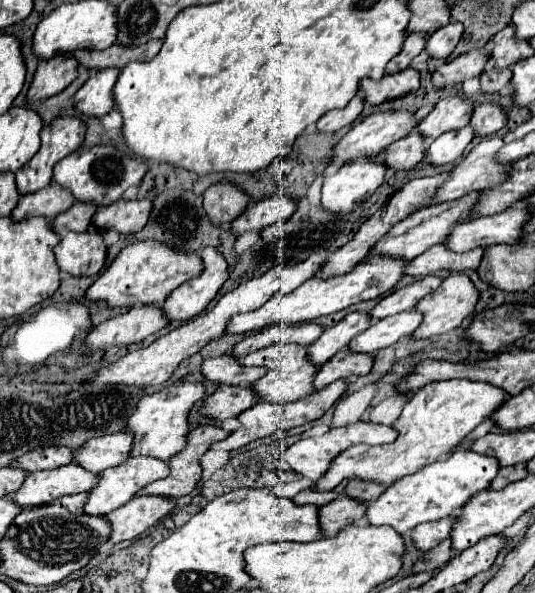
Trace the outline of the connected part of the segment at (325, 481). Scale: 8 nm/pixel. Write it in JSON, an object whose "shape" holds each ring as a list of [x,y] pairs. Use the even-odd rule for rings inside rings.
{"shape":[[[447,379],[435,381],[421,387],[403,407],[403,413],[393,423],[399,431],[399,439],[391,445],[359,445],[349,447],[335,459],[331,469],[323,479],[315,483],[317,489],[333,489],[343,479],[359,477],[365,481],[377,481],[383,485],[391,485],[393,481],[411,475],[423,469],[429,463],[435,463],[443,457],[449,457],[459,443],[489,415],[493,415],[503,403],[507,401],[507,391],[493,387],[491,383],[483,381],[469,381],[469,379]]]}

